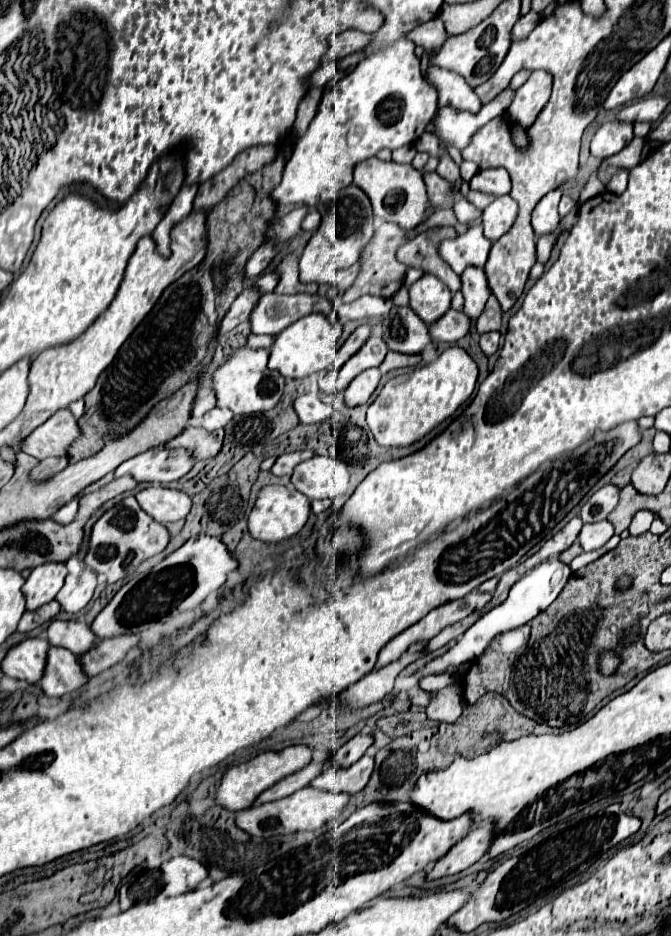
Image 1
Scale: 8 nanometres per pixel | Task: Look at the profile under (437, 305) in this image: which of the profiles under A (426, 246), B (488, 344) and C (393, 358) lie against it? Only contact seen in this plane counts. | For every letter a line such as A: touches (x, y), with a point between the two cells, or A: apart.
A: touches (440, 280)
B: apart
C: apart

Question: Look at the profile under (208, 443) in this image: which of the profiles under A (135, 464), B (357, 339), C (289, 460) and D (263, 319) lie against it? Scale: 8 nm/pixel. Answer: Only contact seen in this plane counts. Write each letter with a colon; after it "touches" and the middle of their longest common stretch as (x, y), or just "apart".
A: touches (183, 448)
B: apart
C: apart
D: apart

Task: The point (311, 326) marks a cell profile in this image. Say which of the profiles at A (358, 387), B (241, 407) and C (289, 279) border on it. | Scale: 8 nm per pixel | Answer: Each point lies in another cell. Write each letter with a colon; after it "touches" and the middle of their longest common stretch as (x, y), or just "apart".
A: apart
B: touches (276, 368)
C: apart

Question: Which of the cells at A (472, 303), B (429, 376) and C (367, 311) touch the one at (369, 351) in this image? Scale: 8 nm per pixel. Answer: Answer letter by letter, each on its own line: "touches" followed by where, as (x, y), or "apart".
A: apart
B: apart
C: apart

